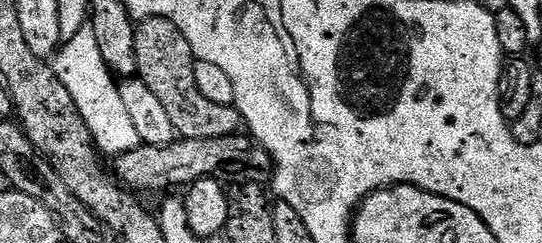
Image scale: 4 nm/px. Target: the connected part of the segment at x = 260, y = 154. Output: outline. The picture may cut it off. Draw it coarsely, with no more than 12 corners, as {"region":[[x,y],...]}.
{"region":[[250,135],[176,138],[114,157],[135,194],[272,183],[275,163]]}

